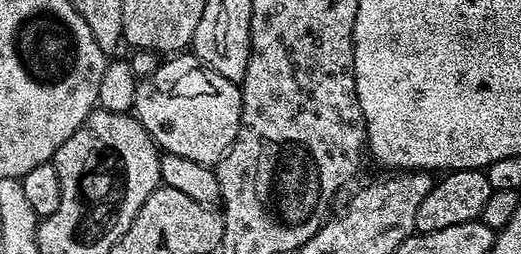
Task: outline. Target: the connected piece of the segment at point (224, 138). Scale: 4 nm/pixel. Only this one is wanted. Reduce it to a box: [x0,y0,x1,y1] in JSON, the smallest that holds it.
[133,52,242,167]

